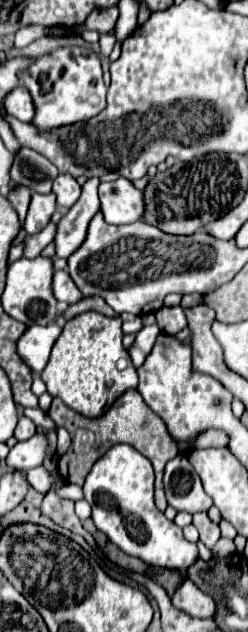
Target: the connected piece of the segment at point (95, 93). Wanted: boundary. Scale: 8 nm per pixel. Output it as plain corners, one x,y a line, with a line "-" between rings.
59,47
53,53
39,55
29,65
27,71
17,73
19,83
31,93
35,115
31,125
39,133
47,133
47,129
57,129
63,125
73,125
79,121
87,121
99,115
107,103
105,93
107,87
103,83
101,59
91,47

